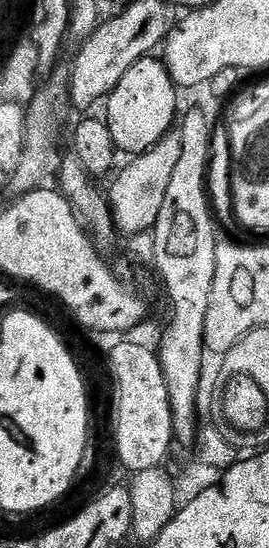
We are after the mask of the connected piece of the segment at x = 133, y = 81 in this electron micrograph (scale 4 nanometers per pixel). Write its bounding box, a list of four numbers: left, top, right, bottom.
[104,56,178,156]

